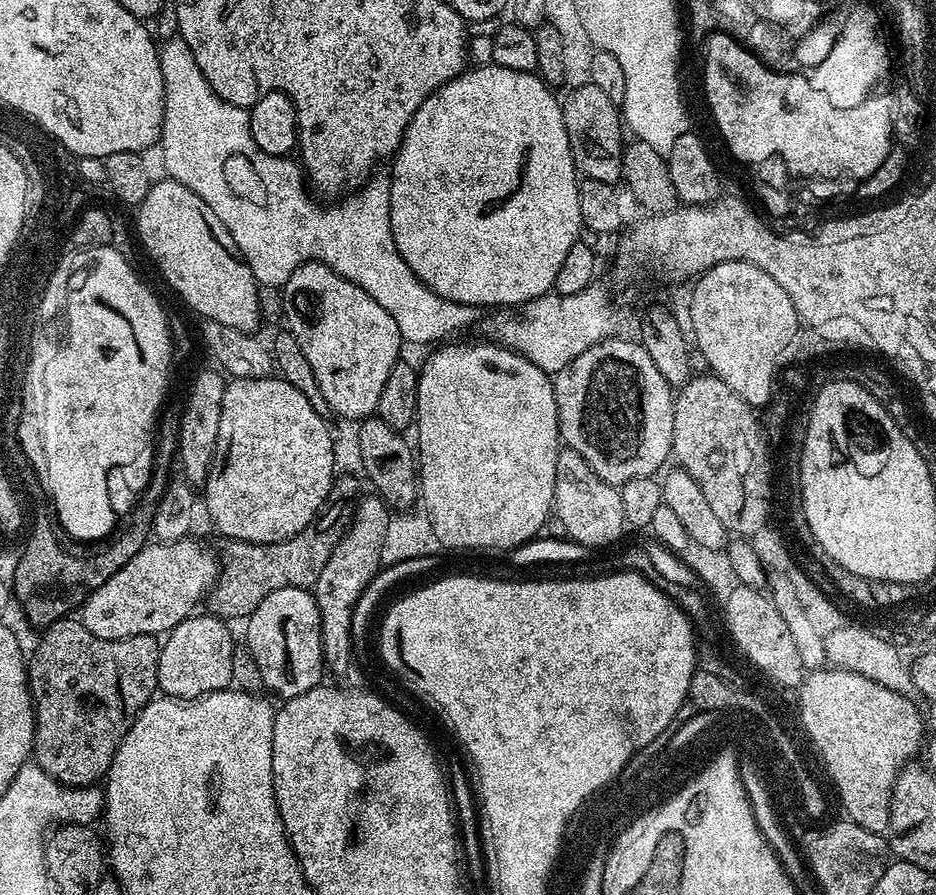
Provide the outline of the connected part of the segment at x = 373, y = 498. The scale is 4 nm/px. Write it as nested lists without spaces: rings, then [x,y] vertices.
[[[363,495],[357,501],[350,528],[339,540],[313,584],[312,593],[319,608],[324,663],[331,673],[344,674],[352,665],[353,614],[361,594],[382,568],[381,545],[391,517],[388,504],[379,495]]]

